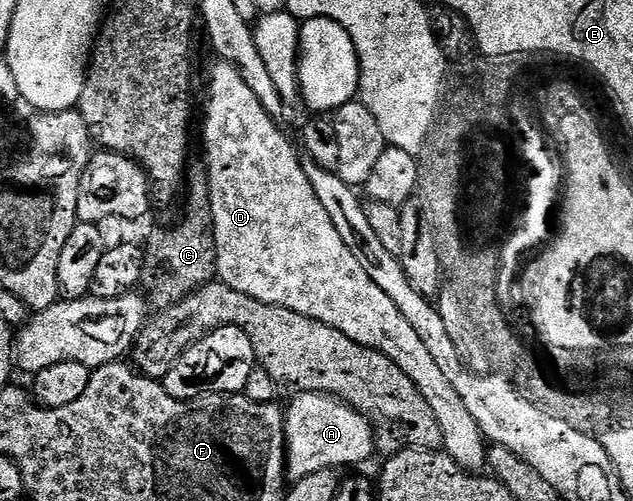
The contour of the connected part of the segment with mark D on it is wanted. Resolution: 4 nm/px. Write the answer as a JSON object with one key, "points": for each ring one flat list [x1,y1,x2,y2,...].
{"points":[[222,60,216,64,209,77,204,160,209,171,220,284,251,295,251,299,319,319,343,331,347,339,390,357,427,399,437,420,443,452,469,473,480,474,489,460,490,446,479,423,435,364,415,327,375,287,371,275,359,267,351,247,343,243,343,235,335,231,331,215,327,215,301,166,298,146,289,142,236,67]]}

